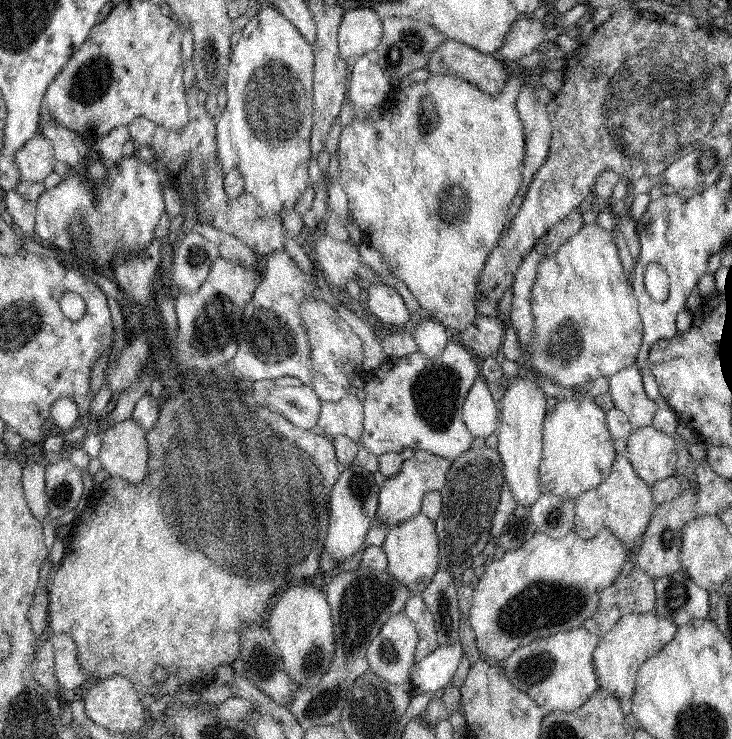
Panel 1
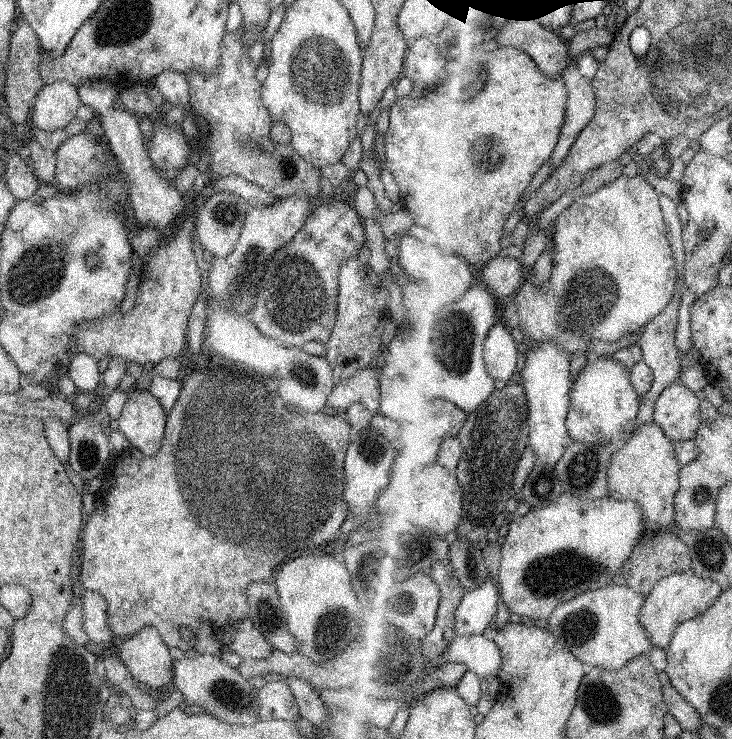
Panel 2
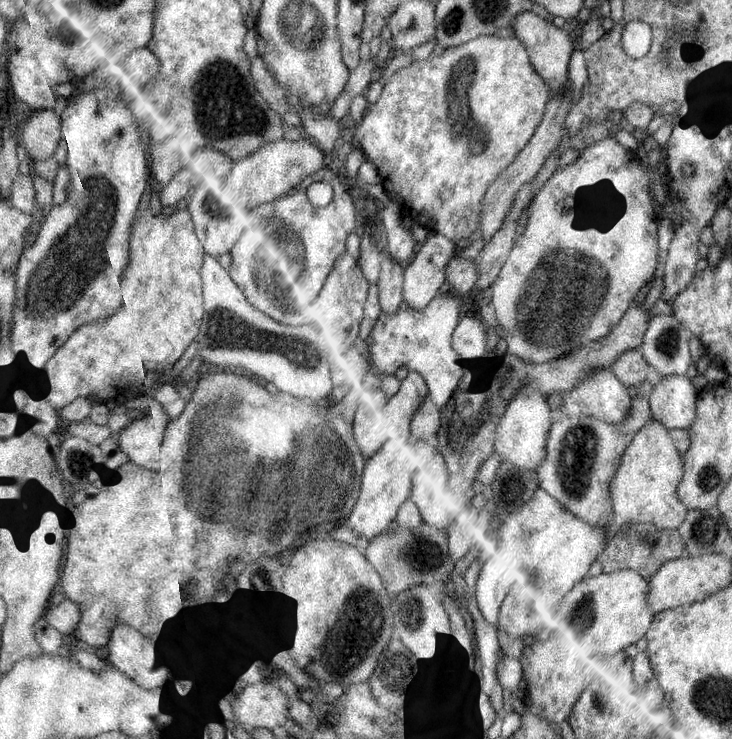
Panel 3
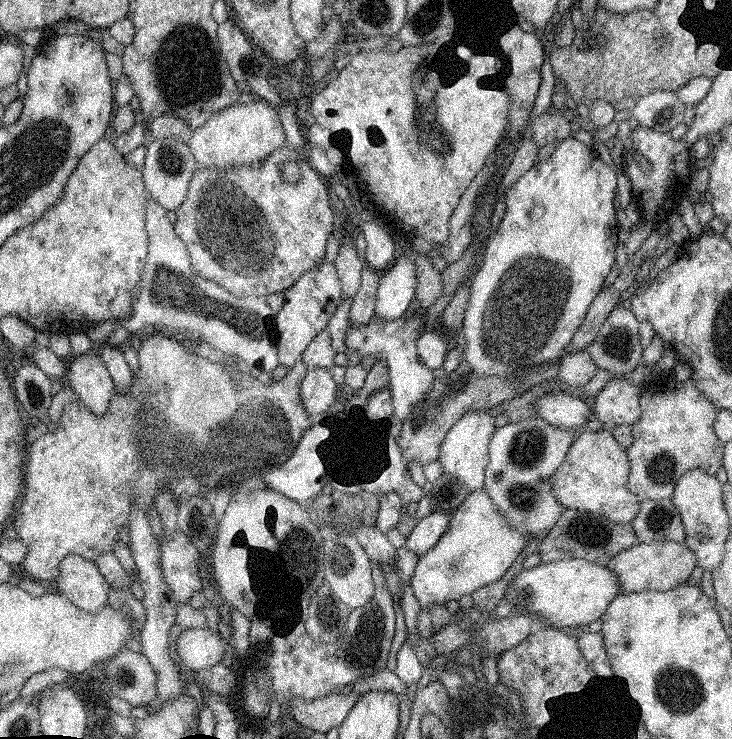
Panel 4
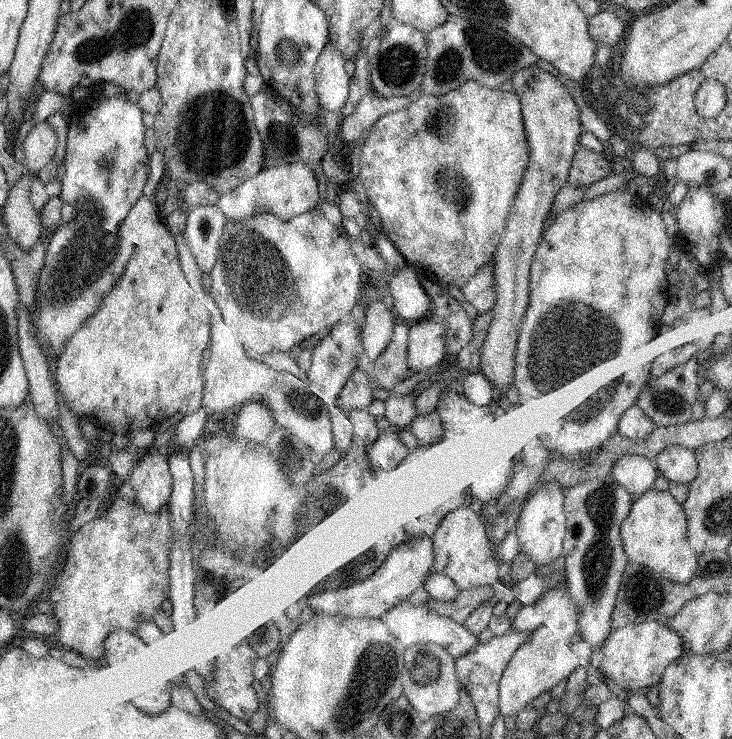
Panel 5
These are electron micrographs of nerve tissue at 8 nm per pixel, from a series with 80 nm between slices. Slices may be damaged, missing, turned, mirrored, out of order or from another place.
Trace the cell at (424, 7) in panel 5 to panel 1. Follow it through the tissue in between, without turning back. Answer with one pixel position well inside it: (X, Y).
(360, 31)

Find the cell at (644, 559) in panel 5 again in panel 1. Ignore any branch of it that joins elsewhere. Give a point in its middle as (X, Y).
(620, 502)

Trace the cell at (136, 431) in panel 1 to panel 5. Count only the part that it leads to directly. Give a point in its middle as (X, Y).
(152, 480)

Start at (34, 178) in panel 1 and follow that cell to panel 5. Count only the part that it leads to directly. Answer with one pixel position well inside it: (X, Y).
(41, 144)

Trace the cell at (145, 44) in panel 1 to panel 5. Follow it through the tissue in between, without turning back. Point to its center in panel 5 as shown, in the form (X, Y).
(120, 36)

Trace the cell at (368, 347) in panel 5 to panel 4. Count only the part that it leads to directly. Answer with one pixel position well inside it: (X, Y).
(348, 268)

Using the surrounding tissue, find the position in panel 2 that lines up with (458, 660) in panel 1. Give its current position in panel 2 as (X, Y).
(489, 616)

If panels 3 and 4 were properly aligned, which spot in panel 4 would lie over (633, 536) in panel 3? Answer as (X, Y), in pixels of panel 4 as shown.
(577, 527)

